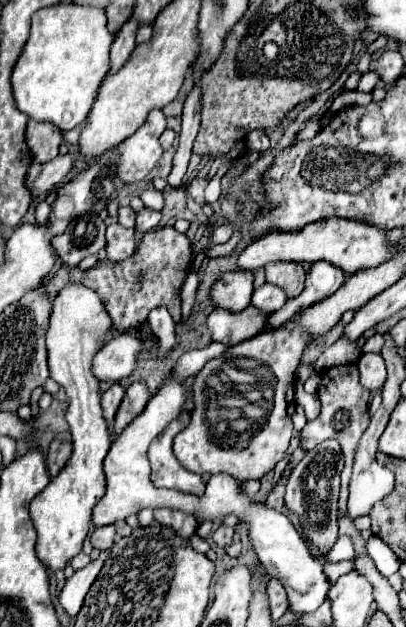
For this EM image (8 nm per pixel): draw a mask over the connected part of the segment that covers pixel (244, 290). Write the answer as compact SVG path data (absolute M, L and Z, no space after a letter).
M236 270L236 272L224 272L210 288L210 302L216 308L228 310L228 312L242 312L250 306L252 296L252 272Z

